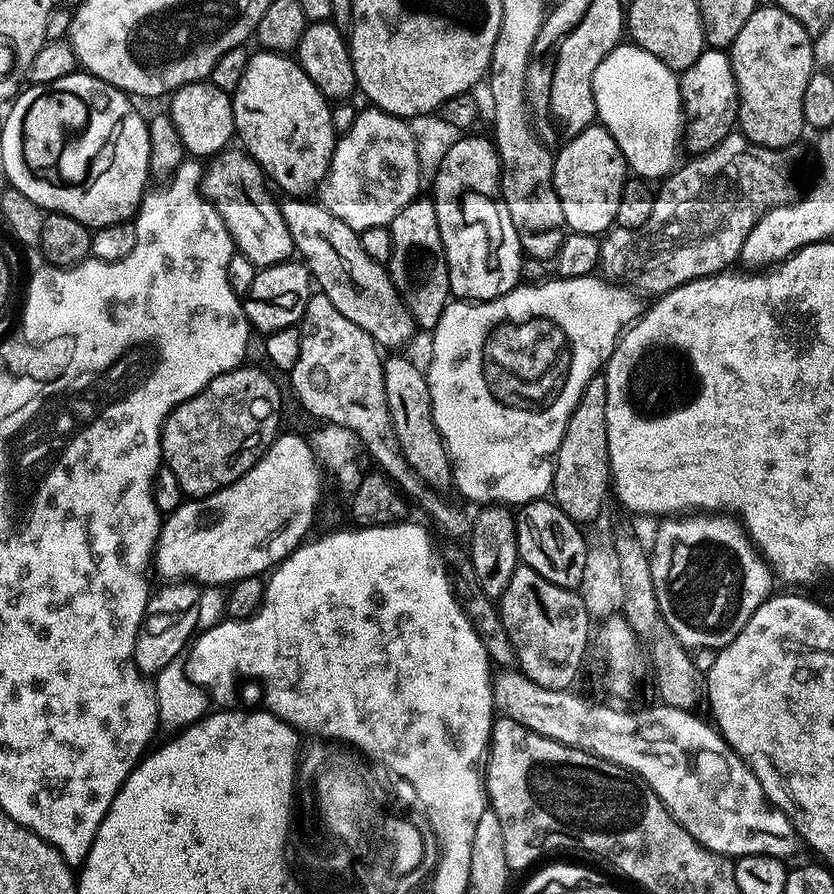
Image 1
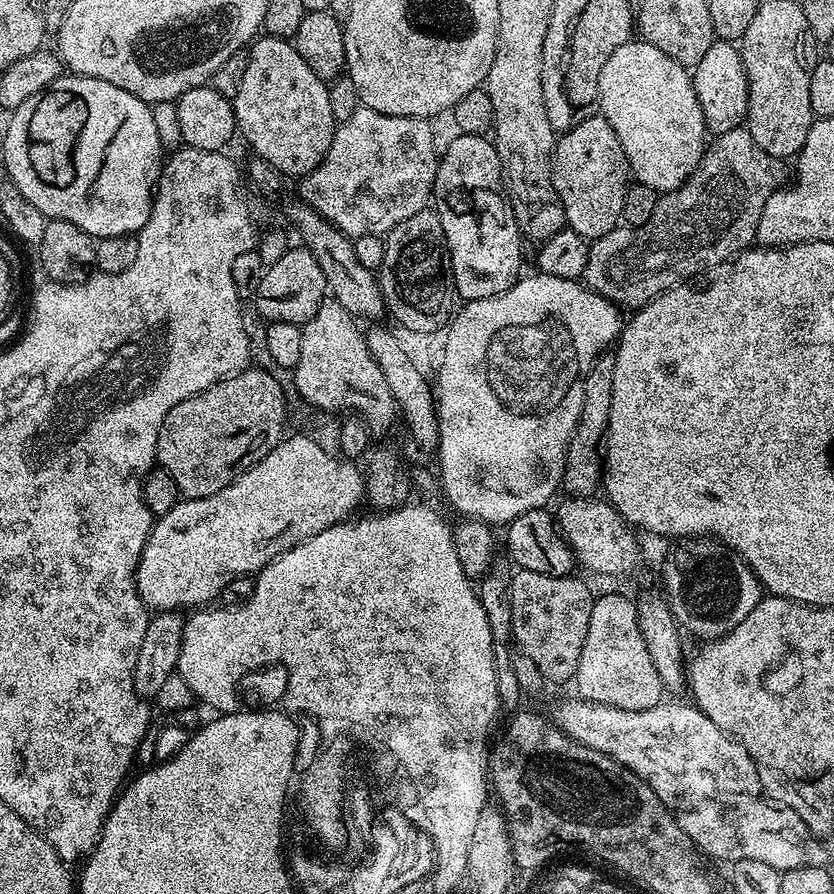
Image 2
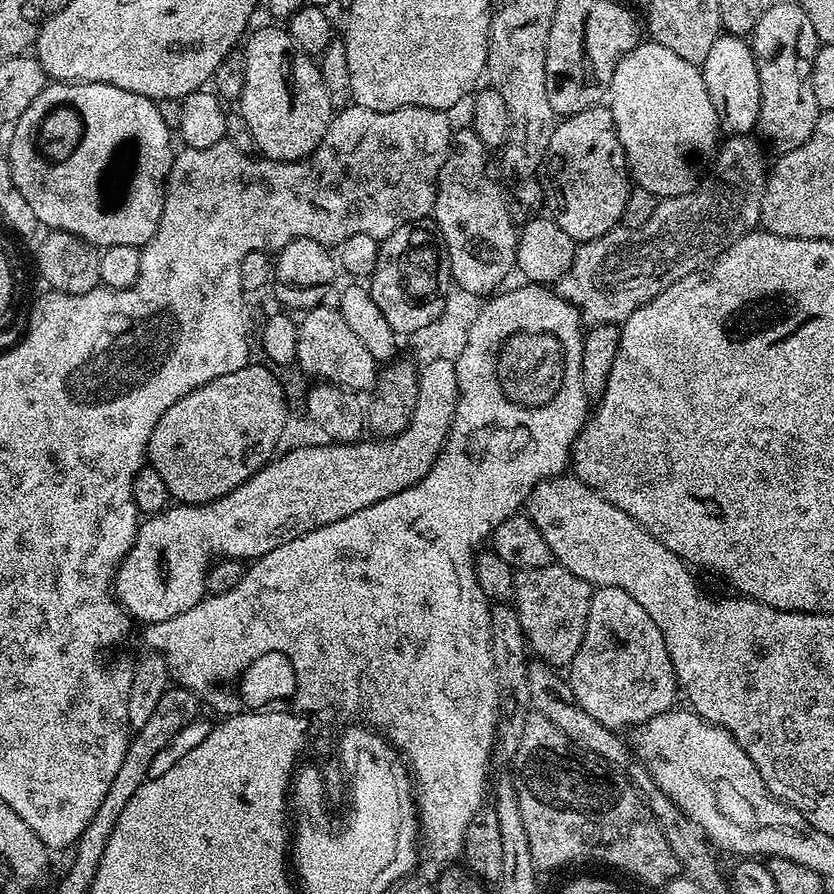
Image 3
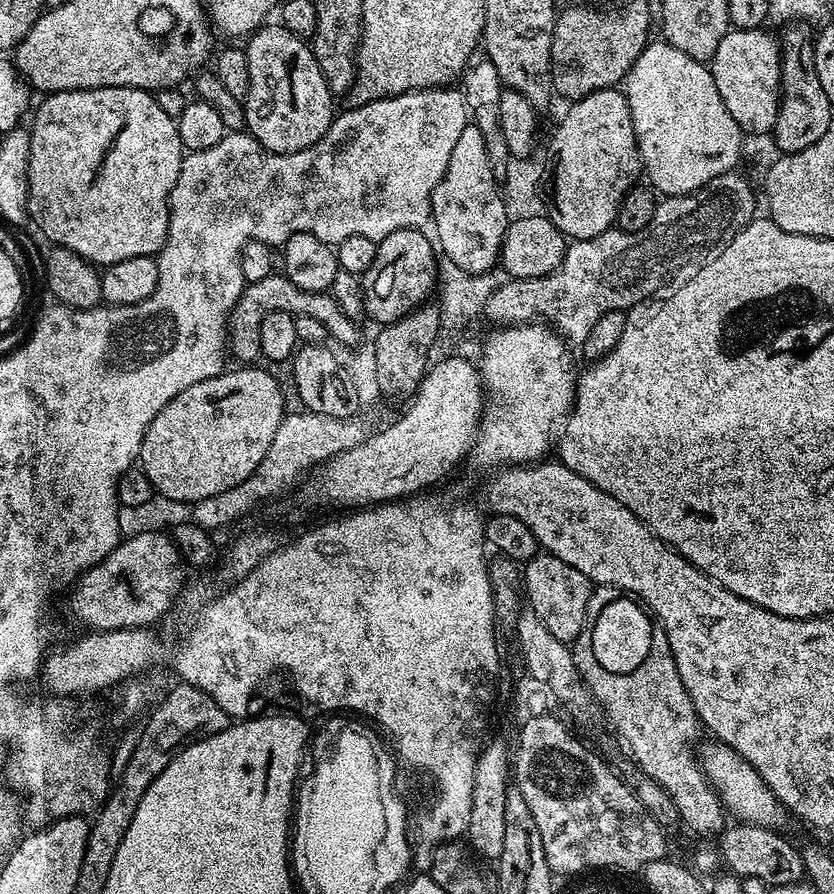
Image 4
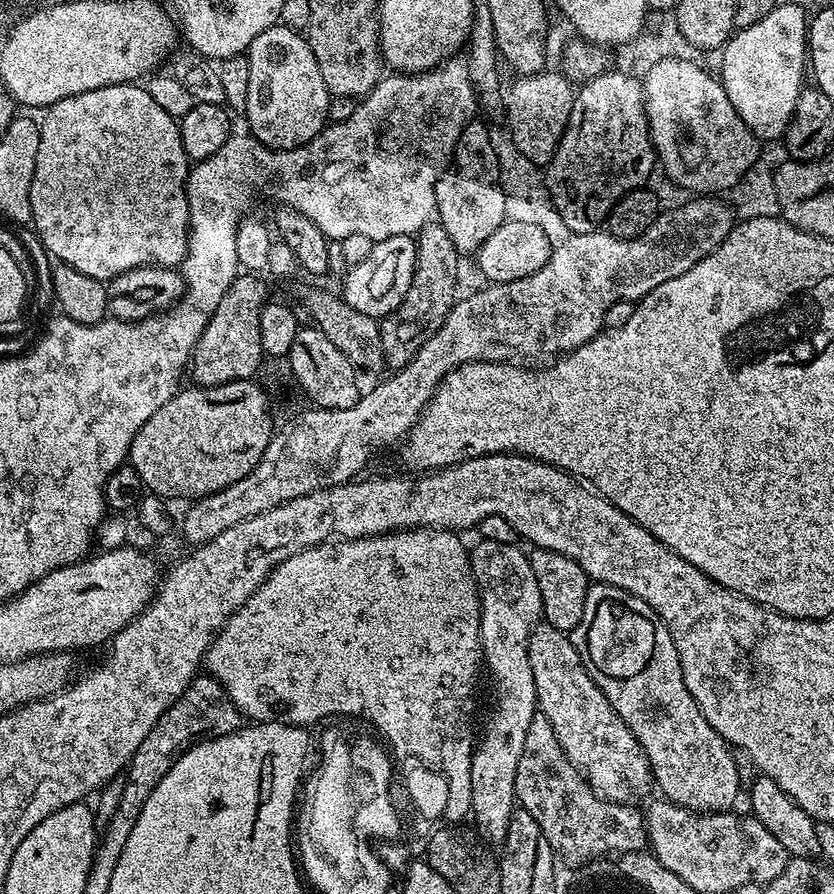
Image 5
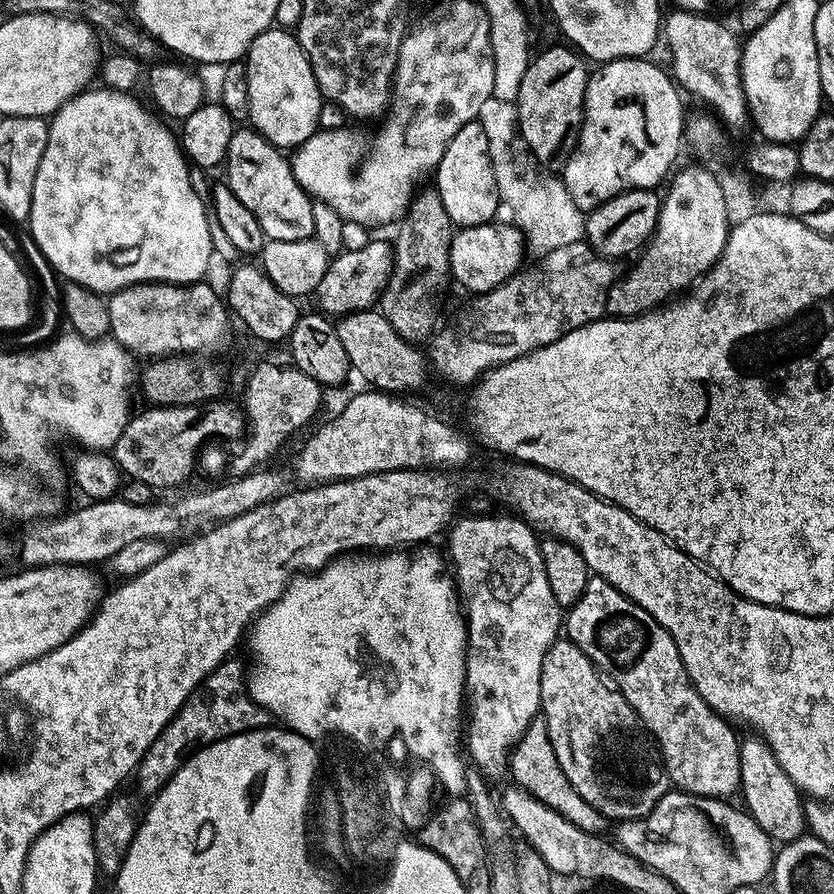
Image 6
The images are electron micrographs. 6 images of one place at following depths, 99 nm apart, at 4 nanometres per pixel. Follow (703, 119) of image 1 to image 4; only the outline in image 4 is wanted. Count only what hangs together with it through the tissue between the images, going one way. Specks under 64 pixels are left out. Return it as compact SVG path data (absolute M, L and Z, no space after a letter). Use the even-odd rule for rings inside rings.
M763 27L729 30L710 61L714 86L744 134L771 133L780 109L780 42L764 31Z

